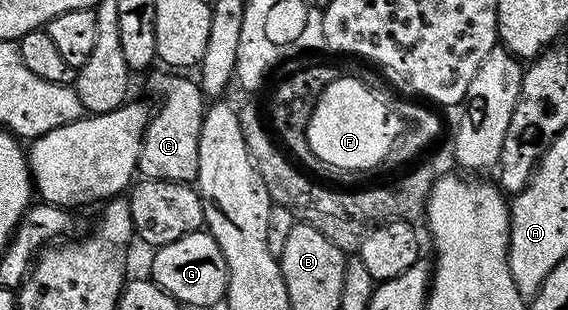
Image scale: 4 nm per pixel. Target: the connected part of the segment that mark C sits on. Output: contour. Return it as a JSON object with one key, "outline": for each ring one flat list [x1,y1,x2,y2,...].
{"outline":[[171,75,175,77,155,77,151,85,157,92,163,93,163,102,152,112,143,136,143,146,139,156,138,172,148,181,186,181,194,182,199,164,197,163,197,147,201,135,201,123,205,112,205,94,199,88,198,80,187,78,187,75]]}

